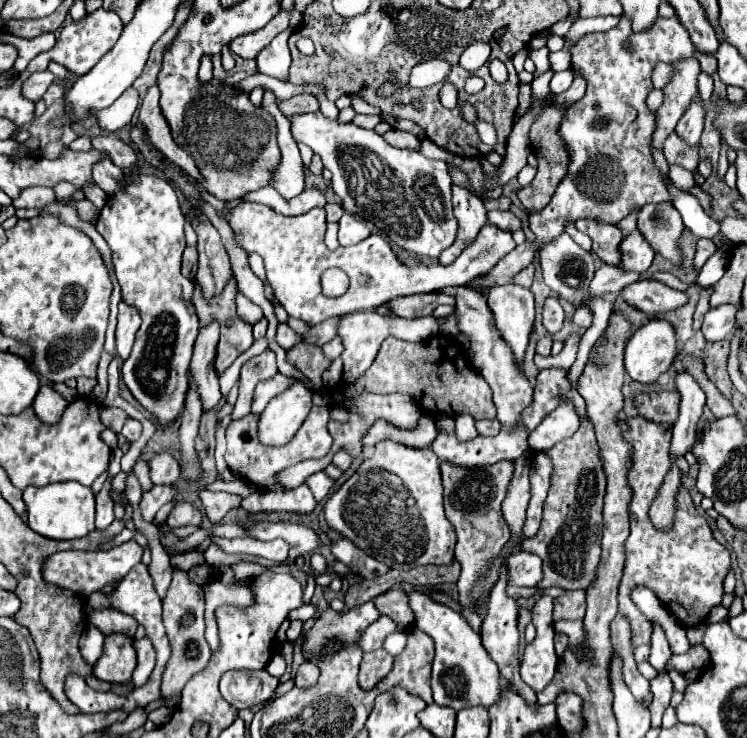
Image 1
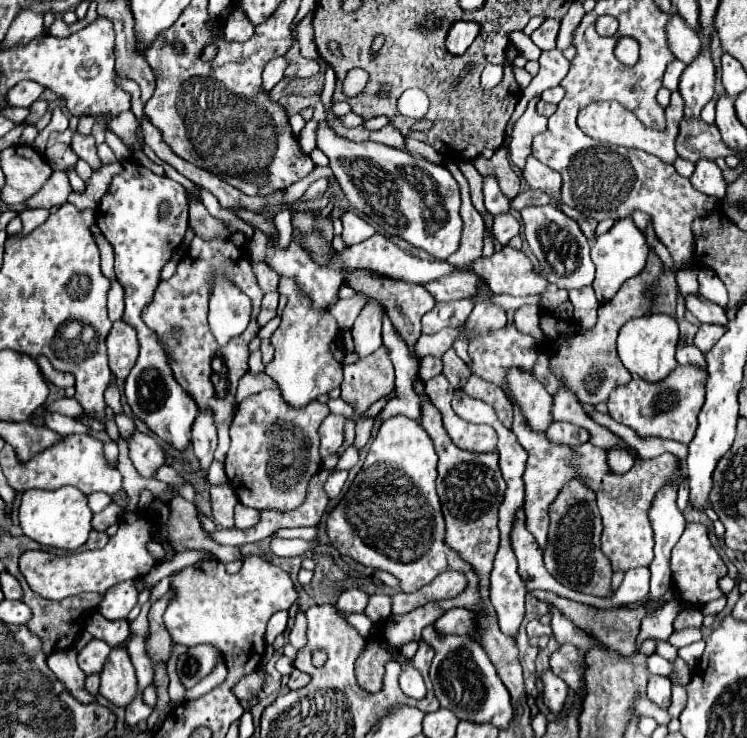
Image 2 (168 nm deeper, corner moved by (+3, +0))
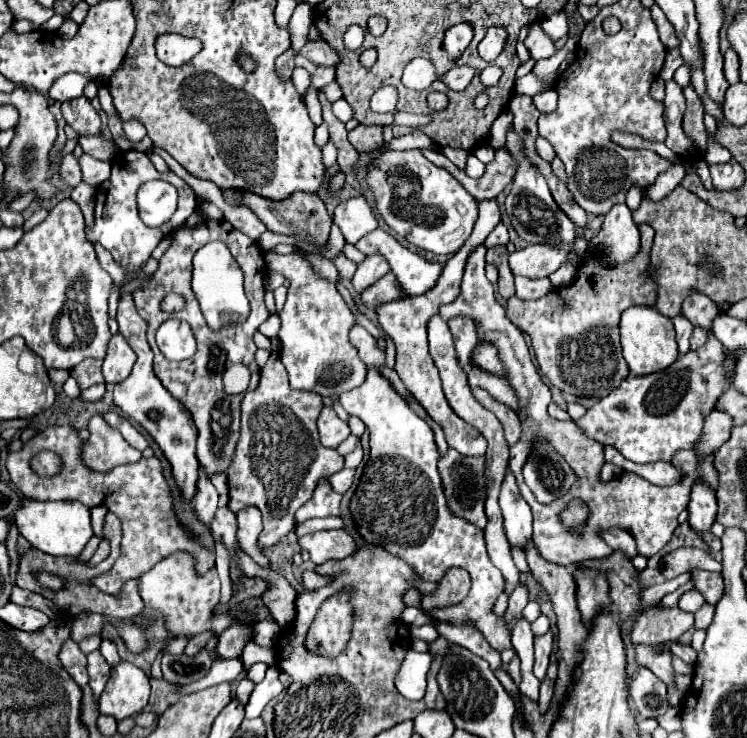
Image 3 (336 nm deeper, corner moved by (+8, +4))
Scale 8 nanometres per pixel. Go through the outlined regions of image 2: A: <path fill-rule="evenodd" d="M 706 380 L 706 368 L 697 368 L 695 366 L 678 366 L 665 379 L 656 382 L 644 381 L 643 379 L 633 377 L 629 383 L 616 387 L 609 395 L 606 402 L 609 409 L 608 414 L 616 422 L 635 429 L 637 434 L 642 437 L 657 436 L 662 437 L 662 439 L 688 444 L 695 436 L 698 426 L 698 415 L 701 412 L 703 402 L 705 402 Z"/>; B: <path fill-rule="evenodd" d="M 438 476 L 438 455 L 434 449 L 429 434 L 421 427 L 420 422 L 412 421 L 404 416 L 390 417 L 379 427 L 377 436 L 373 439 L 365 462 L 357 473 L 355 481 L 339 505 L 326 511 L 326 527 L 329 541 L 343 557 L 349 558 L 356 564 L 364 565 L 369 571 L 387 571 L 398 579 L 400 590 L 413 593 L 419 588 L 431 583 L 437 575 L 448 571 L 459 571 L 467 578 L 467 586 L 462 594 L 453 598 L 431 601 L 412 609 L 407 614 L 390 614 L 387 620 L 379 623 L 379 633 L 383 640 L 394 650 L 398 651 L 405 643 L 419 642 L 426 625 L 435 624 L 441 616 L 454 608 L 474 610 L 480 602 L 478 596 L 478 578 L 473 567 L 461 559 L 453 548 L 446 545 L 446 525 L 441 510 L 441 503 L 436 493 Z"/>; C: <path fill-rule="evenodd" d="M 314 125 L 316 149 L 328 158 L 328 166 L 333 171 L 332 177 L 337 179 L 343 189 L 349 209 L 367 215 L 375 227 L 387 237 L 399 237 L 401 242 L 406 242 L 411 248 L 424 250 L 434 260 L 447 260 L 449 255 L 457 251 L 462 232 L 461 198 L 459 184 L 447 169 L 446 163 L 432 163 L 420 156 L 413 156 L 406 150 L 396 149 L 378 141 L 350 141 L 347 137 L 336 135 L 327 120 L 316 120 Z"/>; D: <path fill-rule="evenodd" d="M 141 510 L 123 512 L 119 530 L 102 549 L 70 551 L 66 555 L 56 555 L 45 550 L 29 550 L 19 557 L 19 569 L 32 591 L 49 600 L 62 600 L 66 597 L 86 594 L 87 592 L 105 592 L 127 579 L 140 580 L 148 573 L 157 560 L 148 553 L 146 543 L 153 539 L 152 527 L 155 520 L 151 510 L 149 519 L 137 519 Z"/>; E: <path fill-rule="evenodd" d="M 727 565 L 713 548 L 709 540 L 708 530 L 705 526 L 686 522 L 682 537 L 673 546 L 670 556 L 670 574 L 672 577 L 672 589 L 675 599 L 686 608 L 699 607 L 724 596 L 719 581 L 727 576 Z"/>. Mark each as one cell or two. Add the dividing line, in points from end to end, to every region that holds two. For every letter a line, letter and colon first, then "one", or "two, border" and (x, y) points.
A: one
B: one
C: one
D: one
E: one

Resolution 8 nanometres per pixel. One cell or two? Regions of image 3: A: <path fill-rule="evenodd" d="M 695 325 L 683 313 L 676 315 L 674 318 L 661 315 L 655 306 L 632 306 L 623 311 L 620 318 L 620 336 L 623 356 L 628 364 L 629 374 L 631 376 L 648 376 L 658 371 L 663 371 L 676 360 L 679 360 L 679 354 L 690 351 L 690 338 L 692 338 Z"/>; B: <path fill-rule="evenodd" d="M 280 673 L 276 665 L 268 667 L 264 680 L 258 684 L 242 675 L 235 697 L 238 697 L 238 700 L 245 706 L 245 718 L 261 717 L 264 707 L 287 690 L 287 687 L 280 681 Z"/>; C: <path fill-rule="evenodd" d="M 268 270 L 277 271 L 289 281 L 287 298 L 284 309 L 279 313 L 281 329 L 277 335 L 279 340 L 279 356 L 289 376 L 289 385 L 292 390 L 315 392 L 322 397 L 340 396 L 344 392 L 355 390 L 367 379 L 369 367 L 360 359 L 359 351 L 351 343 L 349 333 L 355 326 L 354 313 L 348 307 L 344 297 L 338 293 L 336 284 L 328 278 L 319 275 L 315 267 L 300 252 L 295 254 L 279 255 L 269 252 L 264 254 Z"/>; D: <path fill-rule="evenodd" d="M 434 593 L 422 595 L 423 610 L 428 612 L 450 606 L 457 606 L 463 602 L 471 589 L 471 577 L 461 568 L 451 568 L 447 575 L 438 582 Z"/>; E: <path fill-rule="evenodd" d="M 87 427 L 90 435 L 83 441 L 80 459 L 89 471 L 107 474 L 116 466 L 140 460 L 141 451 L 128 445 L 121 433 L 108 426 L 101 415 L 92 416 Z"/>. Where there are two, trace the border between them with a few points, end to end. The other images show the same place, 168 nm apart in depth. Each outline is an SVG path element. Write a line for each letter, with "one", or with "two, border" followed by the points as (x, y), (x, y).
A: two, border (672, 318), (671, 321), (679, 353)
B: two, border (256, 684), (248, 697), (246, 705)
C: one
D: one
E: one

